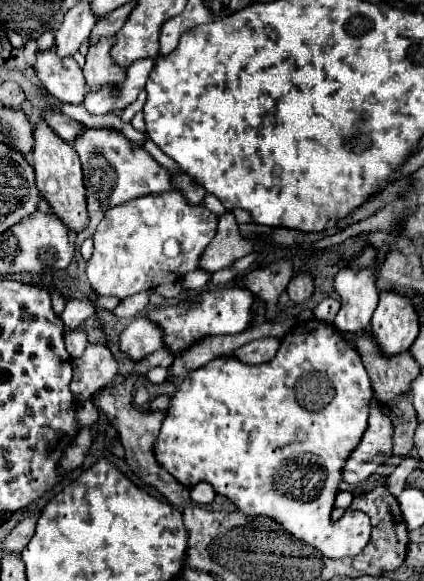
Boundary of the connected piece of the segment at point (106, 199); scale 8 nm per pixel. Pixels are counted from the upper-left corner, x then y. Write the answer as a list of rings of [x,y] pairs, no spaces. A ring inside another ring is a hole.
[[[87,127],[73,141],[73,149],[77,151],[83,165],[89,213],[107,211],[115,205],[121,205],[125,201],[131,201],[149,193],[163,193],[163,191],[175,189],[171,185],[173,175],[165,171],[141,145],[135,145],[115,129]]]

